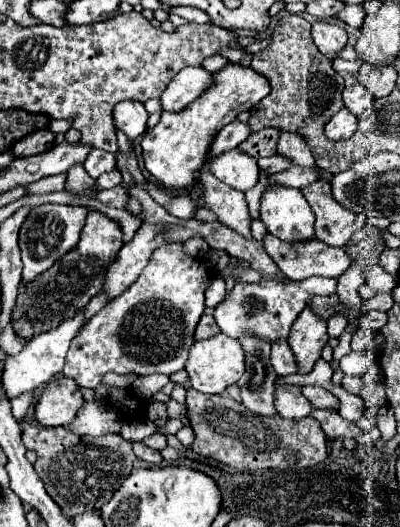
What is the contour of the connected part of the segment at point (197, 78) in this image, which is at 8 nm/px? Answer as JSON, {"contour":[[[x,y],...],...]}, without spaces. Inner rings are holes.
{"contour":[[[186,67],[170,85],[166,87],[166,93],[162,93],[160,103],[162,111],[182,111],[188,103],[192,103],[202,91],[206,91],[212,83],[212,73],[204,71],[202,67]]]}

